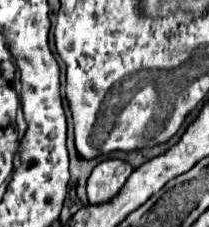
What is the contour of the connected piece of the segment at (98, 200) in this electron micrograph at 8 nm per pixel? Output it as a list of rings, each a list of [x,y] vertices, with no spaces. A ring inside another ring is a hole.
[[[107,159],[99,163],[87,179],[87,197],[91,205],[109,203],[125,185],[133,167],[119,159]]]

